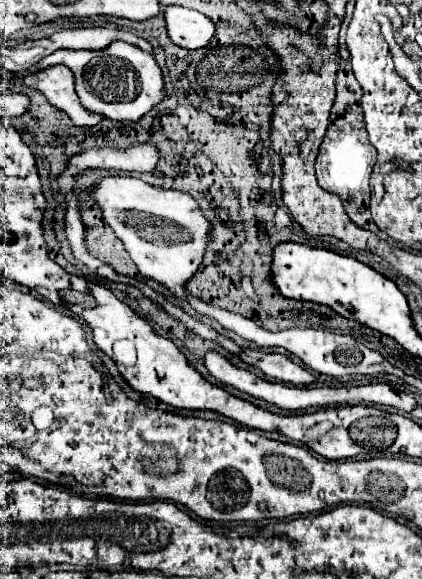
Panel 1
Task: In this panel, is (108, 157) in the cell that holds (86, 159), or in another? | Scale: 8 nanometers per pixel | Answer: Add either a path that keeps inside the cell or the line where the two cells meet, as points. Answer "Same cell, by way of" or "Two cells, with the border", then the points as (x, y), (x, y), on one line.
Same cell, by way of (99, 157)

